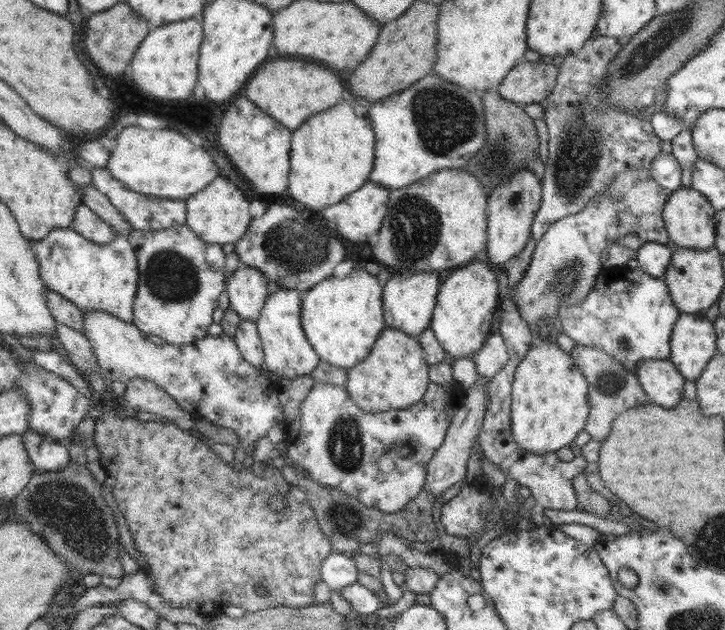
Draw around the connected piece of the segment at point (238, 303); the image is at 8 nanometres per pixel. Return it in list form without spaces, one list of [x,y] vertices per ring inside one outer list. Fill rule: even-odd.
[[[242,265],[226,282],[225,292],[229,296],[229,308],[241,320],[255,322],[269,295],[266,285],[269,280],[253,266]]]

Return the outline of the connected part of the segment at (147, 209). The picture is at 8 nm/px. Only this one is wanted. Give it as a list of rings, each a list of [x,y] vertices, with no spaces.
[[[92,167],[92,184],[120,211],[120,214],[131,224],[131,228],[142,231],[164,230],[174,225],[181,225],[186,220],[185,201],[167,200],[147,194],[128,190],[119,180],[116,180],[104,167]]]

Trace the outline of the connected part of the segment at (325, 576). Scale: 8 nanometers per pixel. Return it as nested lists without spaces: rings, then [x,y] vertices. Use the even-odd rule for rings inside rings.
[[[330,553],[320,569],[321,581],[334,592],[357,583],[359,570],[355,567],[352,556],[346,553]]]

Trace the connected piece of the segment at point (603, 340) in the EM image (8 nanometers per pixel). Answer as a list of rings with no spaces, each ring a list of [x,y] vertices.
[[[617,264],[604,265],[584,300],[569,307],[559,306],[557,317],[564,334],[576,344],[602,350],[634,372],[640,361],[670,358],[670,337],[680,313],[663,278],[654,278],[639,266],[632,269]]]

